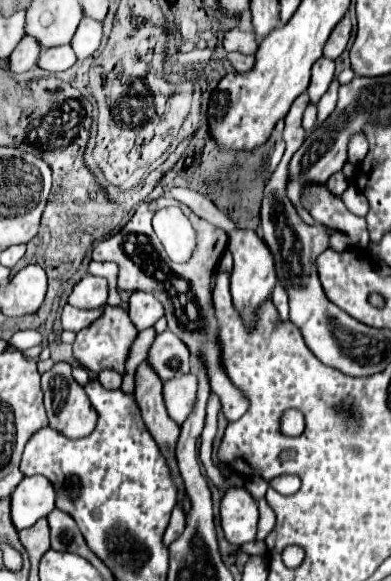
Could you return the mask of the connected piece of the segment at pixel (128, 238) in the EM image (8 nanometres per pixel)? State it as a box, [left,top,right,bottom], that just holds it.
[93,197,247,421]

